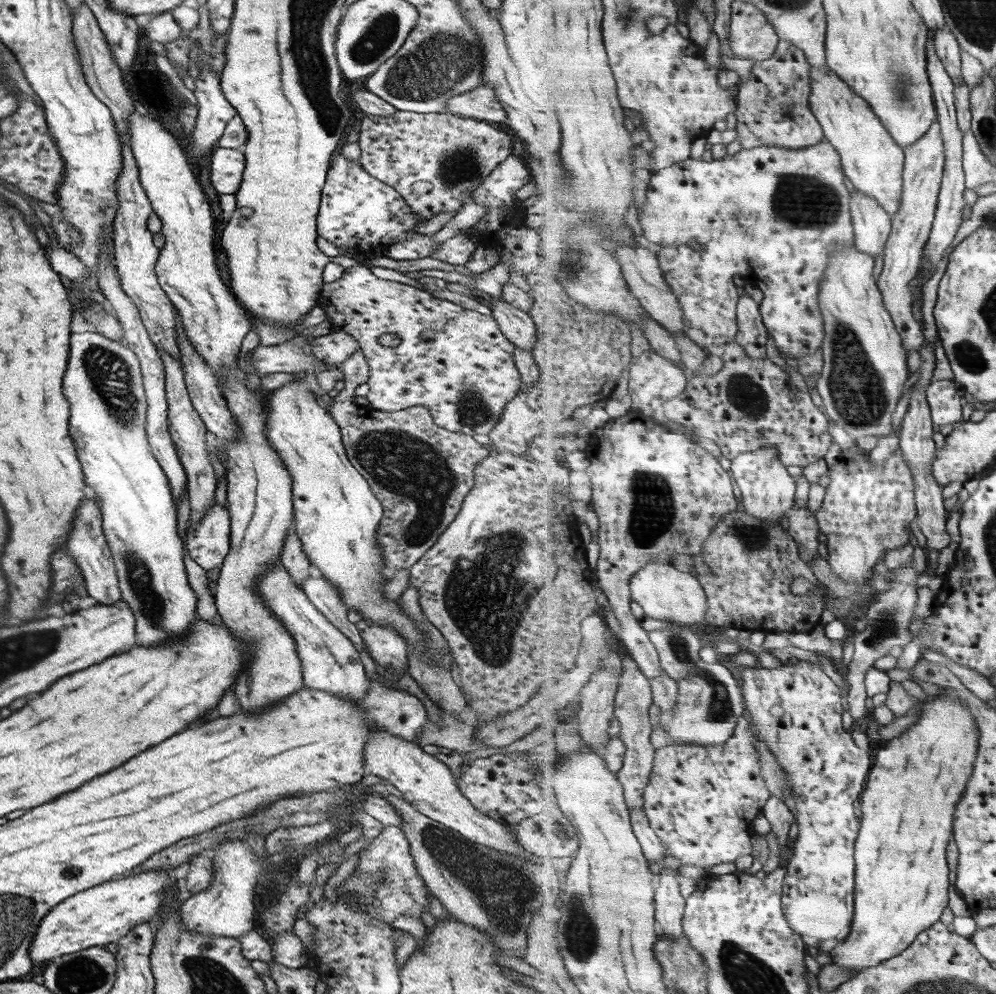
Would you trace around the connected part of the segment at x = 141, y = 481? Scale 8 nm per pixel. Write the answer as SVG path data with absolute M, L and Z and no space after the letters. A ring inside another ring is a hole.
M82 332L70 333L69 335L69 362L67 362L67 370L63 376L63 396L69 402L68 412L68 433L73 442L75 454L80 464L80 469L83 477L83 484L88 490L88 495L94 497L98 509L100 510L101 528L108 549L110 550L110 557L114 562L114 569L116 570L116 577L118 580L118 589L120 590L121 599L123 599L133 613L132 618L135 619L135 636L137 636L137 644L141 646L155 646L166 643L171 639L180 639L186 637L188 633L188 626L193 622L196 614L195 603L196 596L191 587L188 585L188 580L183 562L184 550L183 542L181 542L177 531L175 531L175 515L176 506L174 505L174 498L170 489L169 481L155 460L155 457L148 448L146 439L146 432L144 426L146 423L146 401L144 398L144 388L142 387L142 376L140 375L140 368L138 360L133 354L133 351L126 345L120 344L119 341L111 340L102 334L96 332Z

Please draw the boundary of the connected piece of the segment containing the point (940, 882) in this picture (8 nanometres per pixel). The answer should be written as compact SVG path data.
M951 690L952 696L949 694L937 695L931 701L922 700L920 704L922 710L918 716L917 722L905 730L903 736L893 738L892 740L884 742L878 751L875 758L875 764L871 768L869 778L866 783L866 788L860 797L861 811L862 811L862 825L856 842L855 858L857 860L857 869L855 871L855 916L854 924L852 924L852 931L850 936L846 938L845 942L833 948L829 952L829 957L832 959L831 963L851 969L856 974L861 972L864 968L879 966L883 961L889 960L894 956L899 956L904 950L917 940L918 934L925 932L931 928L936 922L941 920L945 908L950 903L949 886L949 872L951 872L950 864L947 860L947 851L950 848L950 842L954 840L955 834L955 811L957 811L957 803L963 799L966 793L969 779L973 775L973 766L977 761L979 755L979 732L980 728L978 720L974 717L974 712L967 706L961 698L956 697Z

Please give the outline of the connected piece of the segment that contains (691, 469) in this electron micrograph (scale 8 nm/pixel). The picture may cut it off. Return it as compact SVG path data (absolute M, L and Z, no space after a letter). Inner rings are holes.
M633 410L633 414L629 413L629 415L619 417L618 419L611 419L605 426L593 431L591 434L591 440L588 441L589 446L586 444L587 450L585 454L589 456L589 462L585 464L585 458L587 458L585 455L582 456L581 462L584 463L584 466L587 466L587 468L585 468L585 472L587 472L587 474L591 474L591 476L589 476L591 478L591 488L593 490L591 502L593 503L595 514L599 520L599 530L597 535L599 538L598 543L600 545L600 551L597 566L595 568L597 570L597 580L602 592L606 595L608 602L611 604L615 617L621 627L621 630L616 634L619 638L621 638L625 646L624 650L638 662L643 674L651 680L651 678L662 676L665 672L660 661L658 650L653 644L653 641L650 639L649 632L641 628L641 624L639 624L640 620L635 618L635 614L631 612L633 594L630 586L632 578L656 558L668 559L679 553L691 555L701 554L701 552L704 552L704 544L706 544L705 541L711 537L711 534L714 532L716 526L718 526L726 514L737 511L741 507L741 504L731 472L725 470L725 468L719 464L717 457L710 454L709 451L707 452L703 446L695 444L695 442L693 442L687 435L668 430L657 420L647 417L646 415L641 417L641 415L643 415L641 412Z

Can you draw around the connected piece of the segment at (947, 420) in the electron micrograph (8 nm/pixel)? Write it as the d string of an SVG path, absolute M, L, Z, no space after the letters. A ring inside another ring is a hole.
M942 379L928 386L928 403L937 426L949 426L963 418L963 397L959 394L955 380Z

